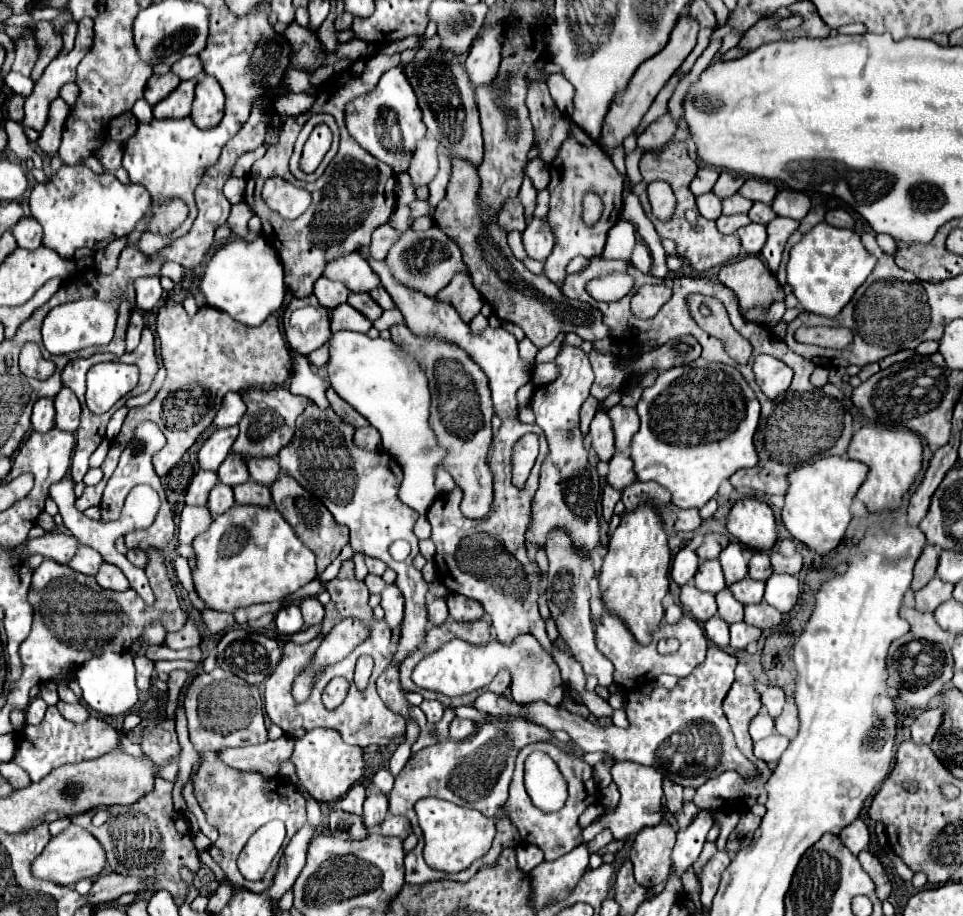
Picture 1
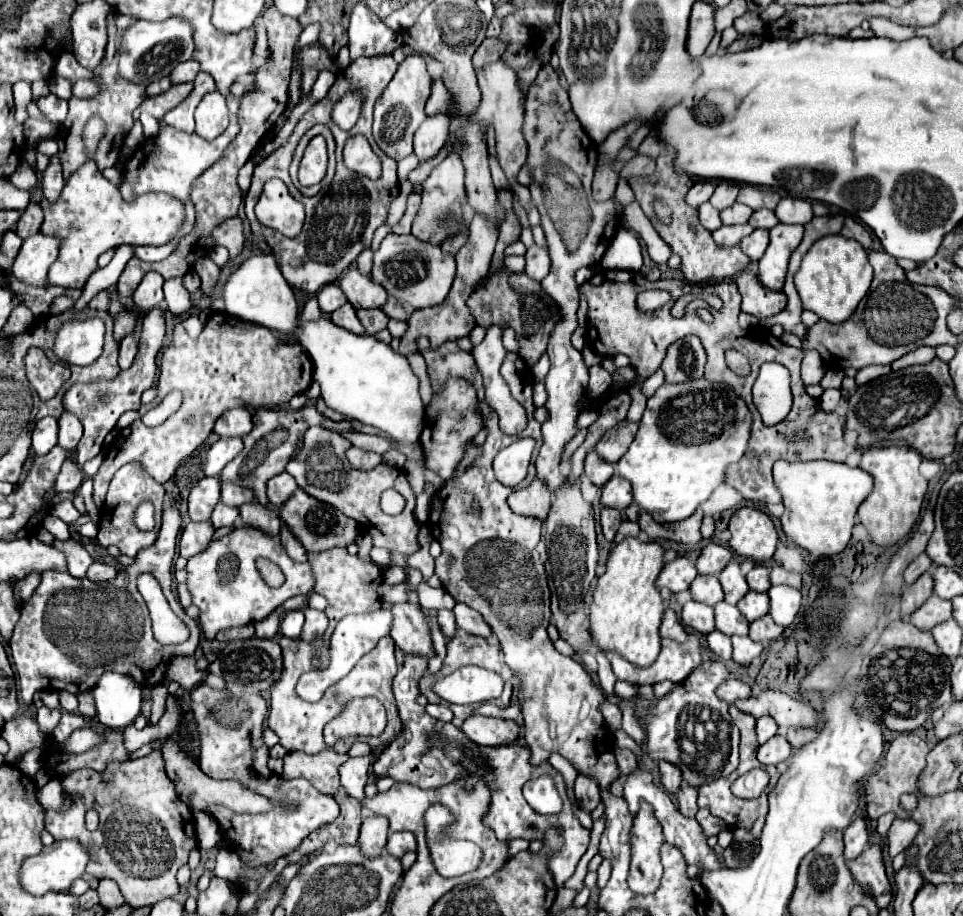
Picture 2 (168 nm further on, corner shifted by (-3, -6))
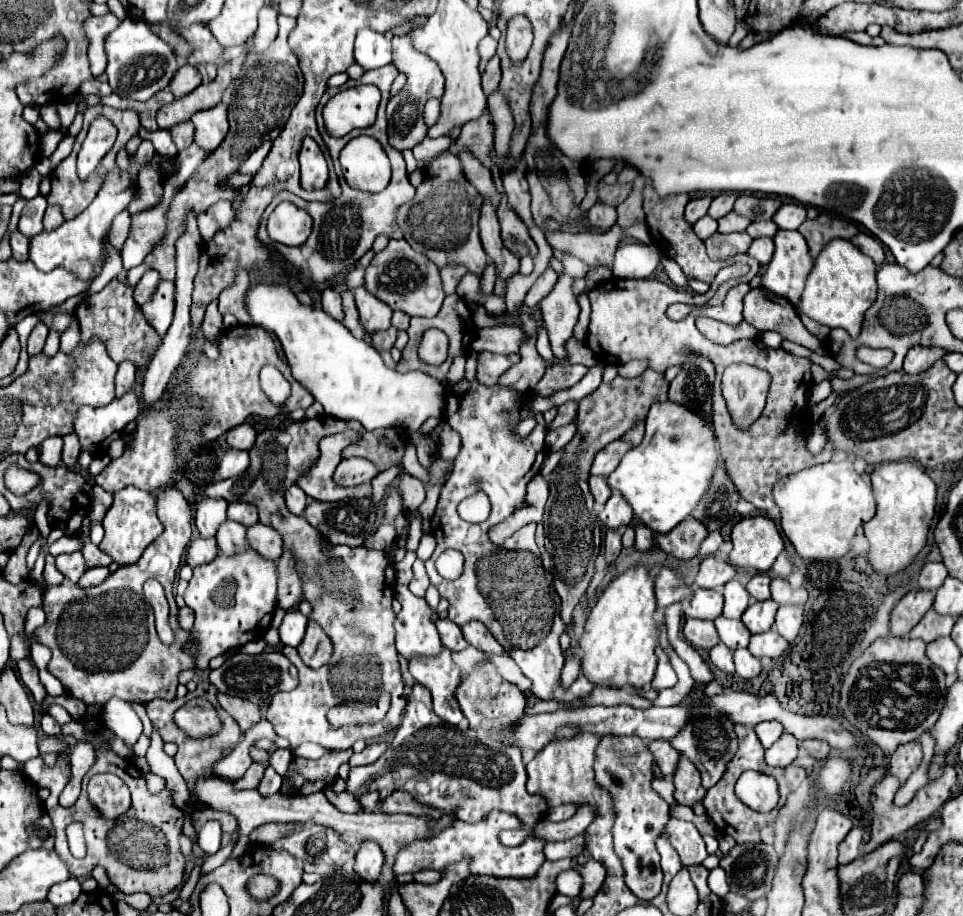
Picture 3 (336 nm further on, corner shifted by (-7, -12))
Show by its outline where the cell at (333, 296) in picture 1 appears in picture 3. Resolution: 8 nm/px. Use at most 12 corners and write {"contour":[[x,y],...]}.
{"contour":[[336,290],[322,292],[322,310],[342,320],[342,298]]}

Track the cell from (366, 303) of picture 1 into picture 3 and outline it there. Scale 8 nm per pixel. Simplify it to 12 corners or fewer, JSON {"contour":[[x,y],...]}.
{"contour":[[390,328],[372,334],[372,344],[378,352],[390,350],[398,330]]}

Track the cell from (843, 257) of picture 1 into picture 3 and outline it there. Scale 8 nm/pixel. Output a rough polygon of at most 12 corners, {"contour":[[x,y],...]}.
{"contour":[[850,240],[814,260],[798,312],[856,338],[876,264]]}

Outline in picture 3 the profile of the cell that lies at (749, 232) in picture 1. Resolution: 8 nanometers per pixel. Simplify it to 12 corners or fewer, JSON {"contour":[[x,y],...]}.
{"contour":[[772,238],[752,242],[748,254],[760,264],[768,264],[774,254]]}

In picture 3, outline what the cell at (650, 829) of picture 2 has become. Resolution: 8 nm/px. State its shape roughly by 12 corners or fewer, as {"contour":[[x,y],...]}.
{"contour":[[602,736],[594,778],[612,798],[628,888],[660,894],[670,820],[638,736]]}

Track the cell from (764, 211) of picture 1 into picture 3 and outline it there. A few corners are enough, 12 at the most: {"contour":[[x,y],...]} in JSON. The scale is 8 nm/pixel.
{"contour":[[752,222],[746,234],[752,238],[774,236],[778,226],[770,222]]}

